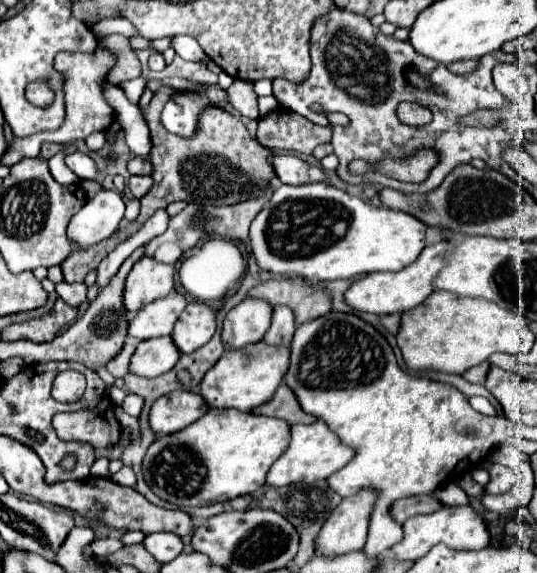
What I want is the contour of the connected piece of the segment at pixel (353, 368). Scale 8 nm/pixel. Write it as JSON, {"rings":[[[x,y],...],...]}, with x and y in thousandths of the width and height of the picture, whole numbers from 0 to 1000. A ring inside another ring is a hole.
{"rings":[[[616,545],[613,551],[598,551],[598,558],[557,565],[542,600],[542,639],[531,656],[531,670],[553,688],[568,719],[605,733],[646,778],[665,785],[661,799],[642,817],[609,834],[613,848],[639,869],[657,866],[683,848],[709,855],[687,911],[687,935],[680,949],[680,963],[687,970],[713,967],[717,960],[728,960],[732,949],[747,946],[750,918],[739,914],[724,897],[736,873],[773,862],[803,862],[821,841],[857,829],[862,799],[872,799],[883,810],[890,801],[901,803],[911,785],[937,775],[959,747],[948,729],[914,729],[885,719],[873,709],[870,691],[862,691],[847,674],[750,649],[717,586],[661,548]]]}

